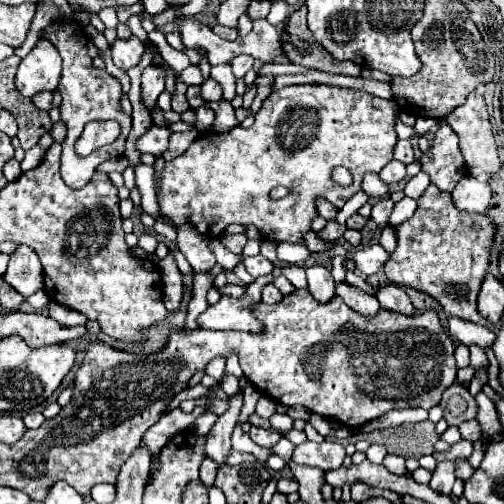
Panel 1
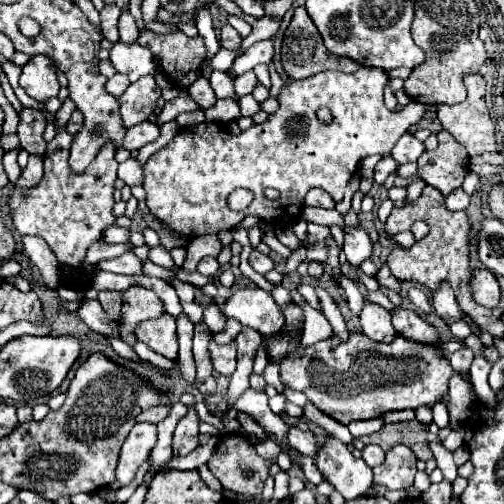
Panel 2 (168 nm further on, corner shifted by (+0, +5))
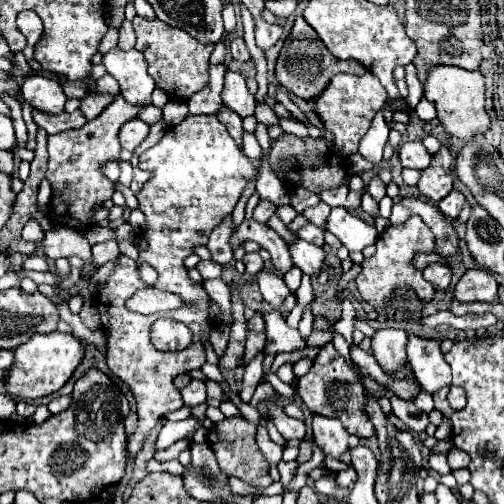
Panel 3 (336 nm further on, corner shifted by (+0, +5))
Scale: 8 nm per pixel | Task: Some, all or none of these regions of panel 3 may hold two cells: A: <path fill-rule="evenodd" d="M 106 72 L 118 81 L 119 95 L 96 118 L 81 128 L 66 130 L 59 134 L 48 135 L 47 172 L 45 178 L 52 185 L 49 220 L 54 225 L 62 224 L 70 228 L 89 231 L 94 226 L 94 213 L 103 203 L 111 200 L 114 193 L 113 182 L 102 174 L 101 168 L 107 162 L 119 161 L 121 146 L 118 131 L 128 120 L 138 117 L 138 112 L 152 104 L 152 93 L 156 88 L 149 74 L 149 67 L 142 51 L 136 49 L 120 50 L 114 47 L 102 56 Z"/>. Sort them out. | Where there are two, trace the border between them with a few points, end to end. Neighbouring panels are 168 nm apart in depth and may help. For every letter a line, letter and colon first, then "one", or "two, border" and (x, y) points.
A: two, border (119, 95), (133, 104), (143, 106)

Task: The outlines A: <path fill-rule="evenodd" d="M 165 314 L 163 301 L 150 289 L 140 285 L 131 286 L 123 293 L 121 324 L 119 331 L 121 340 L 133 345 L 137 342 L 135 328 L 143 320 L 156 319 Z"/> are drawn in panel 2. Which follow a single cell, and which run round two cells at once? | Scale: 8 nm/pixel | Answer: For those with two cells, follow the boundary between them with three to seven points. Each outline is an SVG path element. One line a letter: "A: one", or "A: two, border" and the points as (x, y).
A: one

